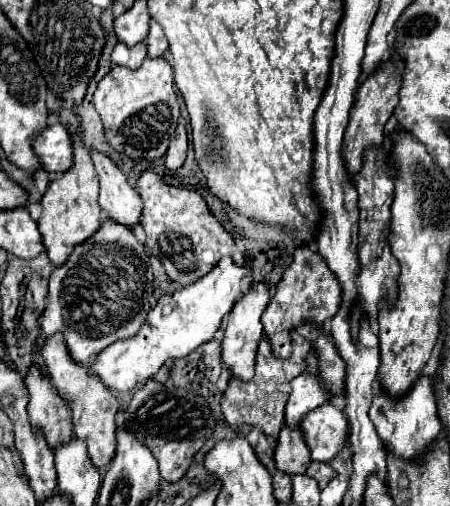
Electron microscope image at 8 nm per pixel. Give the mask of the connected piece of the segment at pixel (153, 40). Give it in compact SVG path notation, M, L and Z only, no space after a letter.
M151 19L149 23L149 35L147 35L147 51L149 57L161 57L167 49L167 39L163 35L163 29Z

